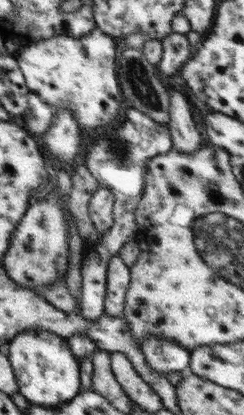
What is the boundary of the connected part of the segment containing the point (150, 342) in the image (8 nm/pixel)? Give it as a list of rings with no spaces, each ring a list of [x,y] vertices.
[[[148,335],[140,348],[146,363],[159,374],[164,375],[168,371],[184,373],[190,367],[190,352],[170,340]]]

